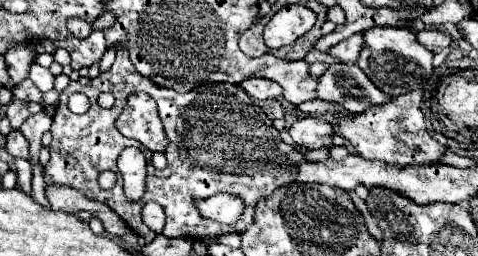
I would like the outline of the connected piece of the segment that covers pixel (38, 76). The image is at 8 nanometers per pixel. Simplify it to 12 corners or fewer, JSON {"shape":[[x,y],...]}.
{"shape":[[37,62],[29,68],[33,84],[47,92],[53,88],[53,74]]}

